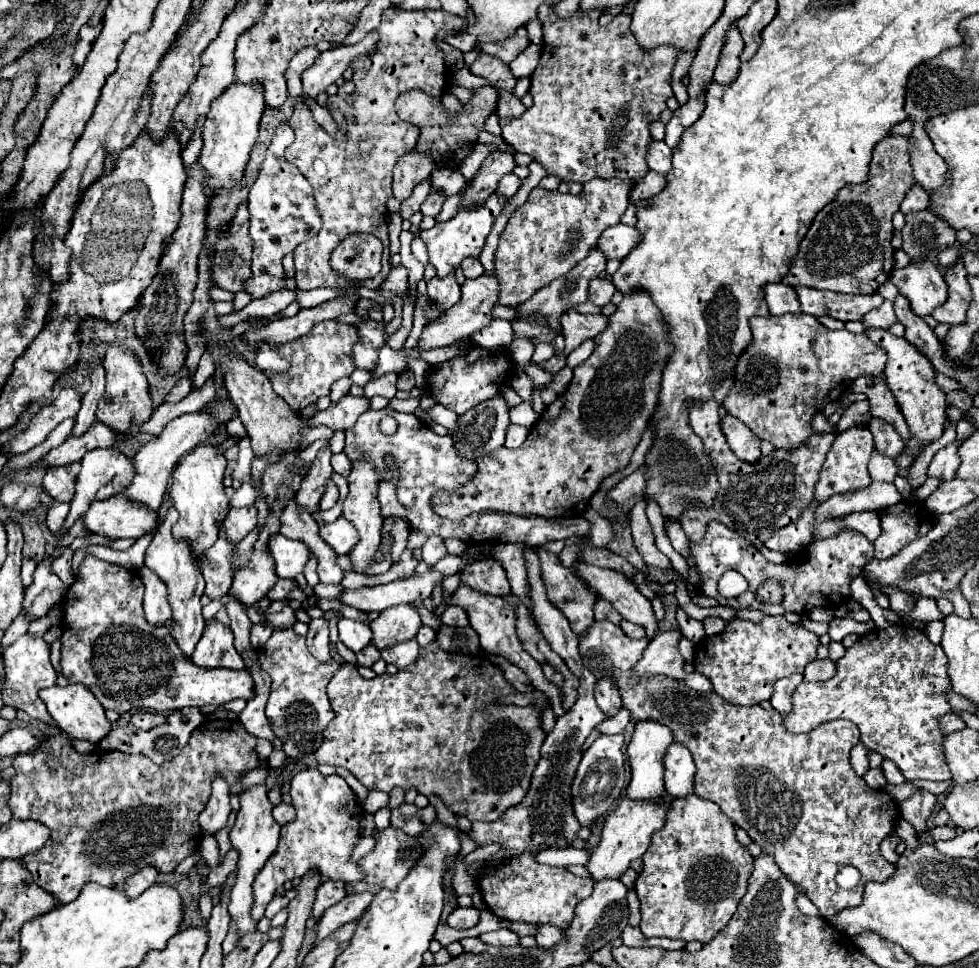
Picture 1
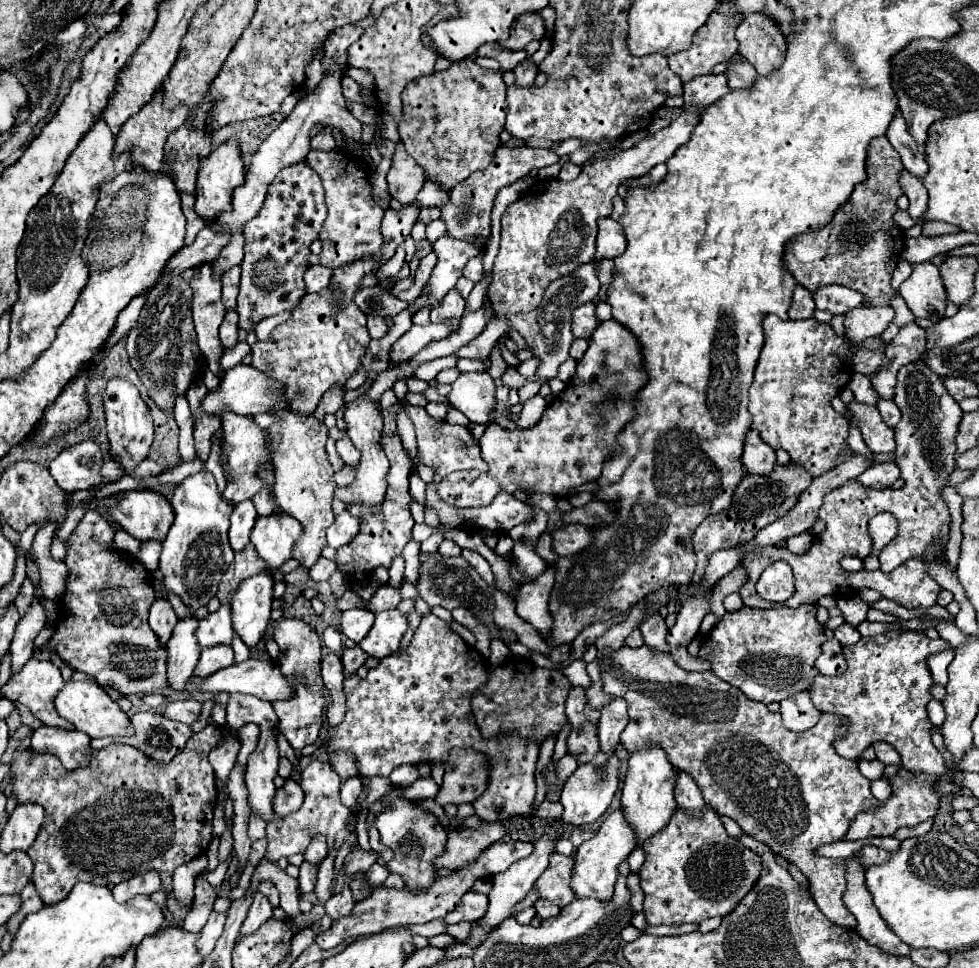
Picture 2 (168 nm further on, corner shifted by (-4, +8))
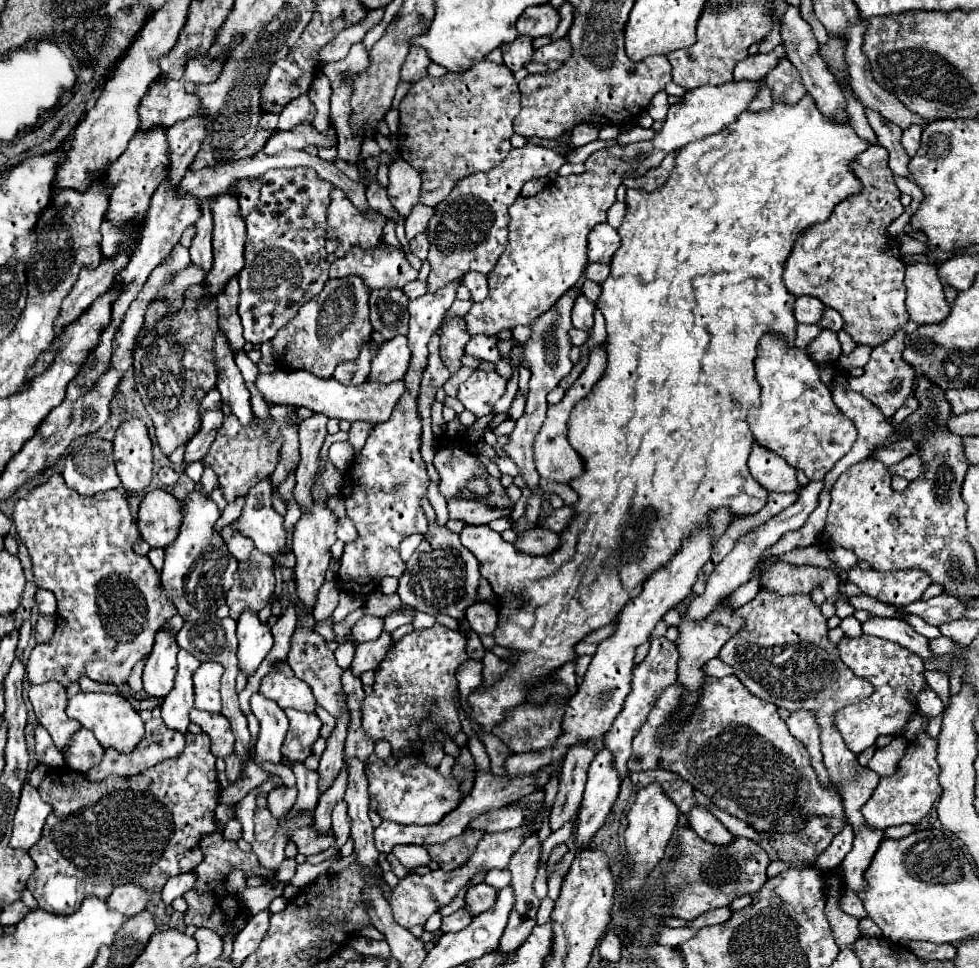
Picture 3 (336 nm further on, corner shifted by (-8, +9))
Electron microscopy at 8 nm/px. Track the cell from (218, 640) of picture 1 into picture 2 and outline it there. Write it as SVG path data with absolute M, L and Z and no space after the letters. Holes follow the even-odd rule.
M225 646L205 648L205 650L201 650L201 658L195 668L195 674L213 674L225 666L231 666L233 662L235 662L235 658L233 658L231 648L225 648Z

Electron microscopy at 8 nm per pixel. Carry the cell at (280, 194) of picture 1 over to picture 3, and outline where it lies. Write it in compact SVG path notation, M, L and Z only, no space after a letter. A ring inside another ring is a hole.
M307 167L269 169L261 183L257 209L245 217L245 267L239 273L237 311L249 343L271 341L329 279L325 227L333 185Z

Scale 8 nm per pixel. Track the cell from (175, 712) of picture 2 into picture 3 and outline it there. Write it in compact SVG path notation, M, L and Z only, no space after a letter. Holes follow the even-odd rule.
M191 709L191 721L197 723L211 737L211 753L215 757L227 757L233 753L235 737L229 727L229 721L221 713Z

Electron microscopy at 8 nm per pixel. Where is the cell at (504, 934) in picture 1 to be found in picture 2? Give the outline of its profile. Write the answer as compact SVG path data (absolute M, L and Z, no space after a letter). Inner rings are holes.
M477 921L447 925L444 933L448 933L457 939L464 940L469 936L471 930L476 926L476 924Z

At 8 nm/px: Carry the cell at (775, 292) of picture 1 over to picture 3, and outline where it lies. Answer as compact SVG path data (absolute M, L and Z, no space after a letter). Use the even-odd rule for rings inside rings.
M797 297L795 319L797 319L797 323L819 323L823 309L825 309L823 303L815 297Z

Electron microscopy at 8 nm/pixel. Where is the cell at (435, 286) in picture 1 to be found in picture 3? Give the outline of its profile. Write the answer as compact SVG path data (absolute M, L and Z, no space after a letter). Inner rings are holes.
M449 319L447 325L443 327L441 333L441 359L445 367L451 373L457 373L461 369L459 359L465 353L465 345L469 343L469 335L465 331L465 321L463 319Z

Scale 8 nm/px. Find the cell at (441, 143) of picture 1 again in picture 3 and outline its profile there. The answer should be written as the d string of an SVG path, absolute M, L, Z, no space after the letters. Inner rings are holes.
M477 61L469 71L457 75L457 73L445 73L443 77L425 77L421 81L417 81L409 93L403 97L401 105L399 105L399 111L401 111L401 123L399 123L399 133L397 133L397 149L399 149L399 155L401 159L405 159L423 179L423 185L421 185L421 203L427 205L427 207L435 207L439 205L449 193L451 189L463 179L463 177L469 177L477 171L489 171L491 167L497 167L505 157L507 153L511 151L511 143L509 143L509 137L513 135L513 121L515 117L519 115L521 111L521 93L519 93L519 87L517 87L517 81L513 77L513 73L505 67L505 65L497 65L497 63L491 63L491 61Z

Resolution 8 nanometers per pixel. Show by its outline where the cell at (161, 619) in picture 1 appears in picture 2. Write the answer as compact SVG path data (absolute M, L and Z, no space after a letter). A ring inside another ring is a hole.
M155 600L149 608L149 624L153 628L153 632L159 636L161 644L167 644L173 626L177 624L177 614L173 612L173 606L169 604L169 600Z

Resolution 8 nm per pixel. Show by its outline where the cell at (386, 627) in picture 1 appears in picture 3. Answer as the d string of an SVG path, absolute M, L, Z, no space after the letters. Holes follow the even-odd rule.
M381 633L381 637L377 641L369 641L369 643L359 643L355 647L355 657L353 657L353 675L361 677L365 671L377 669L379 663L385 659L387 651L391 645L391 635L389 633Z

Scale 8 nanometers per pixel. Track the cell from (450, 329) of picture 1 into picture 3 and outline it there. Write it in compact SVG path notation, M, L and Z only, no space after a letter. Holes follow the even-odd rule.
M397 335L397 339L385 341L373 363L371 363L371 373L367 377L367 381L373 383L393 383L397 379L401 379L407 371L409 365L409 351L407 351L407 337L405 335Z

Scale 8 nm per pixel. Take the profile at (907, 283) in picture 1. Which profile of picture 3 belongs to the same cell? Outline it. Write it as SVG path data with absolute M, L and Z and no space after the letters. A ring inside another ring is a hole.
M929 263L907 265L905 287L907 287L905 307L909 311L911 321L927 325L939 323L949 315L949 303L945 301L937 267Z

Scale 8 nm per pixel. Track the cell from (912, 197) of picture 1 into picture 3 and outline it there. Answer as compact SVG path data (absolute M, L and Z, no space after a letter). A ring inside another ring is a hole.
M911 125L909 129L903 131L903 137L901 137L901 145L905 147L905 151L909 153L909 157L913 157L919 149L919 141L921 141L921 127L917 125Z

